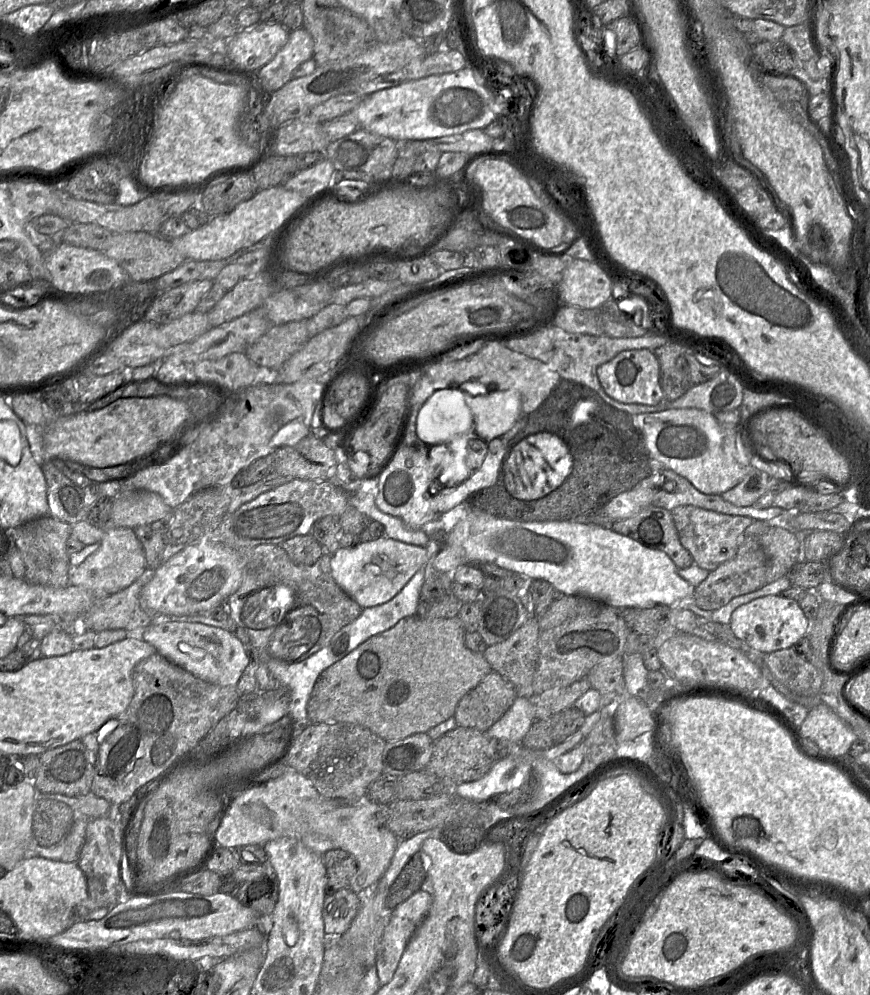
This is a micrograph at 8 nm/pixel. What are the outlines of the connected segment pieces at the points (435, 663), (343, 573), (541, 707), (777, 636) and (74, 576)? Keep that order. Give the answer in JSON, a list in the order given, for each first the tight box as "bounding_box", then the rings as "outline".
[{"bounding_box":[307,615,492,742],"outline":[[[413,615],[402,618],[390,629],[368,638],[319,675],[307,706],[309,723],[358,724],[387,742],[428,732],[454,716],[460,700],[492,672],[483,653],[473,652],[465,646],[465,634],[458,616],[424,619]]]},{"bounding_box":[330,537,431,608],"outline":[[[389,537],[359,542],[350,548],[338,548],[330,556],[335,582],[362,608],[383,604],[398,594],[413,575],[431,562],[428,549]]]},{"bounding_box":[529,677,590,721],"outline":[[[584,677],[568,686],[550,689],[541,694],[534,694],[529,698],[535,705],[535,721],[545,719],[572,707],[574,702],[590,688],[589,681]]]},{"bounding_box":[730,595,811,655],"outline":[[[782,595],[760,597],[738,607],[731,615],[730,629],[733,635],[760,655],[792,647],[808,635],[811,623],[798,602]]]},{"bounding_box":[69,526,147,598],"outline":[[[110,526],[108,528],[105,529],[105,534],[103,536],[103,538],[101,539],[100,543],[99,543],[99,547],[98,549],[93,552],[92,554],[90,554],[80,565],[78,565],[75,568],[71,568],[70,565],[70,571],[69,571],[69,585],[74,585],[74,586],[79,586],[82,587],[86,590],[88,590],[89,592],[91,592],[96,598],[104,598],[107,597],[109,595],[115,594],[125,588],[127,588],[128,586],[130,586],[134,581],[136,581],[147,569],[146,566],[146,561],[145,561],[145,554],[144,554],[144,550],[143,547],[140,543],[140,541],[138,540],[138,538],[136,537],[134,530],[131,528],[126,528],[126,527],[115,527],[115,526]]]}]

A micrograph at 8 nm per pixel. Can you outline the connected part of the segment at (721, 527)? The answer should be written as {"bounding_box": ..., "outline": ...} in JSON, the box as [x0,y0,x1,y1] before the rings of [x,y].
{"bounding_box":[671,506,754,572],"outline":[[[677,506],[671,514],[682,546],[690,553],[693,562],[708,572],[736,555],[741,536],[754,521],[750,517],[722,514],[695,506]]]}

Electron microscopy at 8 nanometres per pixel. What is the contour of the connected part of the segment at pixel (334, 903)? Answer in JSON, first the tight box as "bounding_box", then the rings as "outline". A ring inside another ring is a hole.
{"bounding_box":[322,887,361,935],"outline":[[[349,887],[325,895],[322,917],[327,935],[342,935],[358,913],[361,896]]]}

